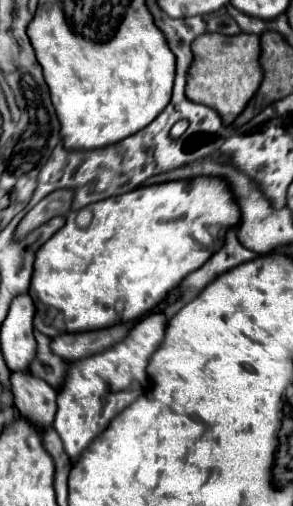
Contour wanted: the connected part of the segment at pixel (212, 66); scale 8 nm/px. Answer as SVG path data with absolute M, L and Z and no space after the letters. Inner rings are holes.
M204 33L192 43L192 51L194 51L194 63L186 85L188 99L216 109L226 125L234 123L234 119L242 113L242 109L256 93L262 81L260 37L248 33L238 33L238 35Z

